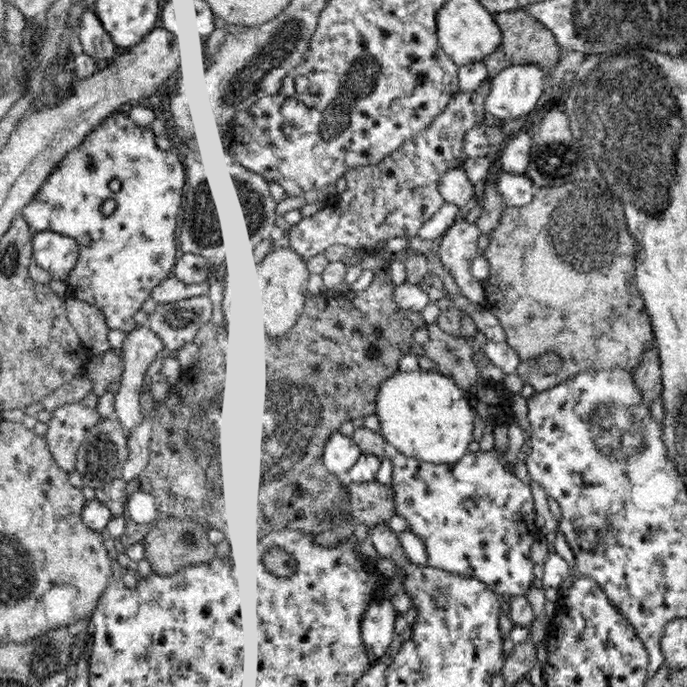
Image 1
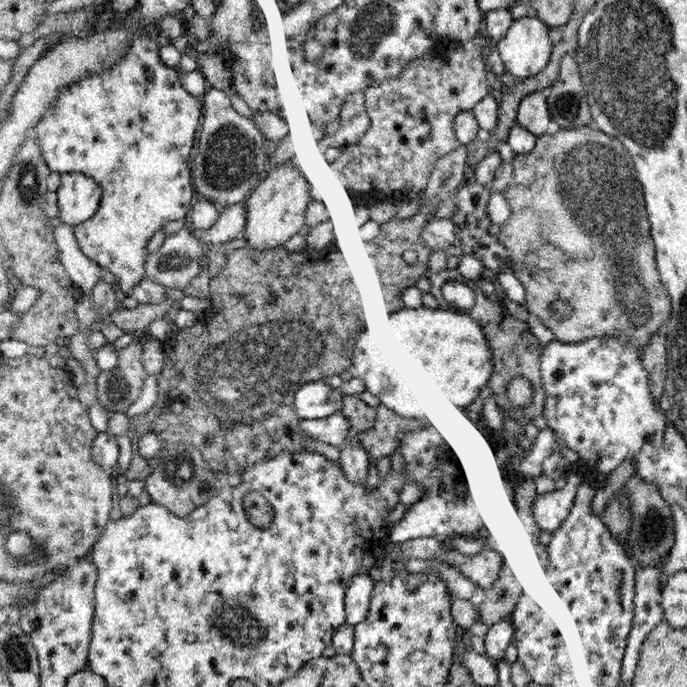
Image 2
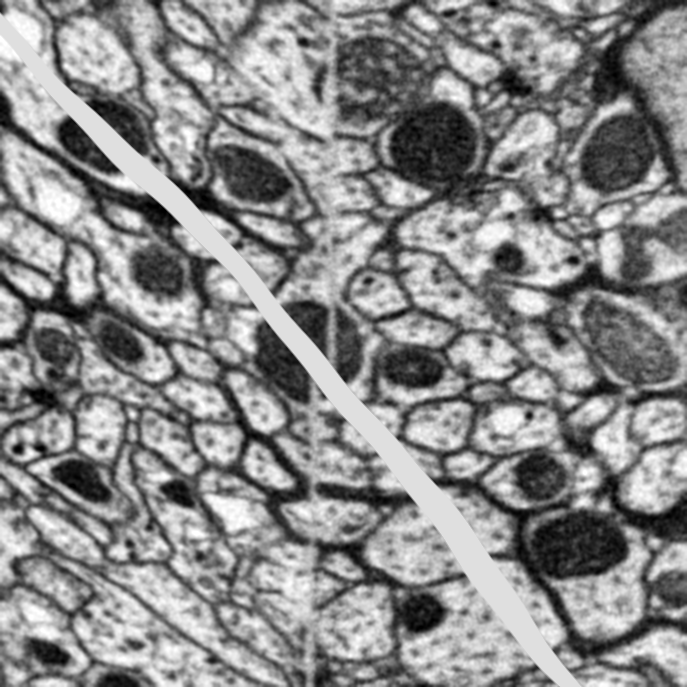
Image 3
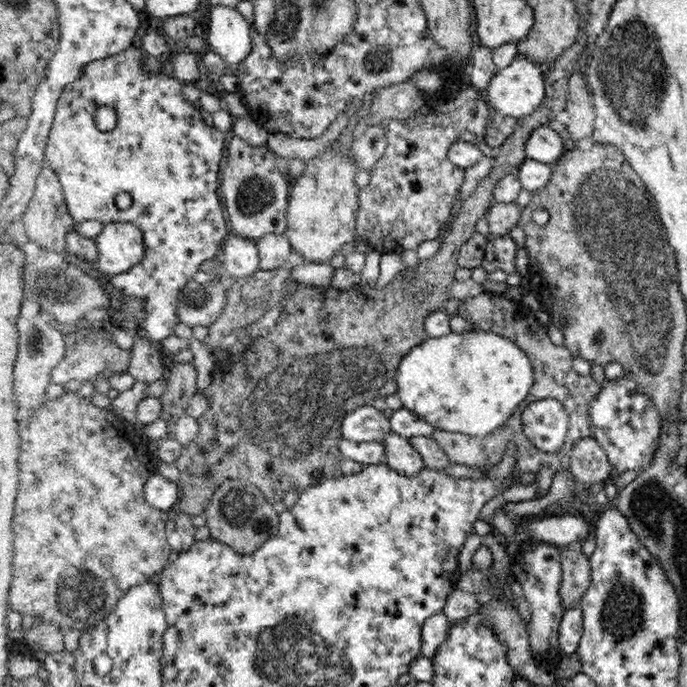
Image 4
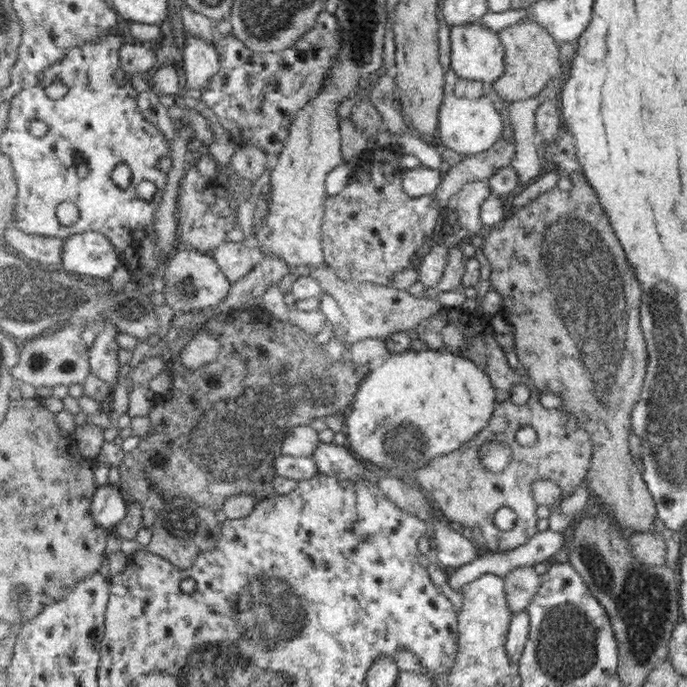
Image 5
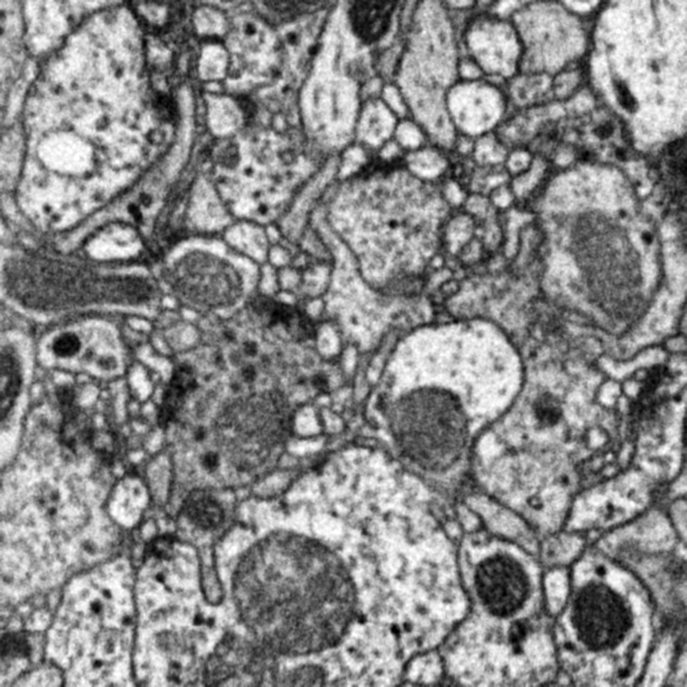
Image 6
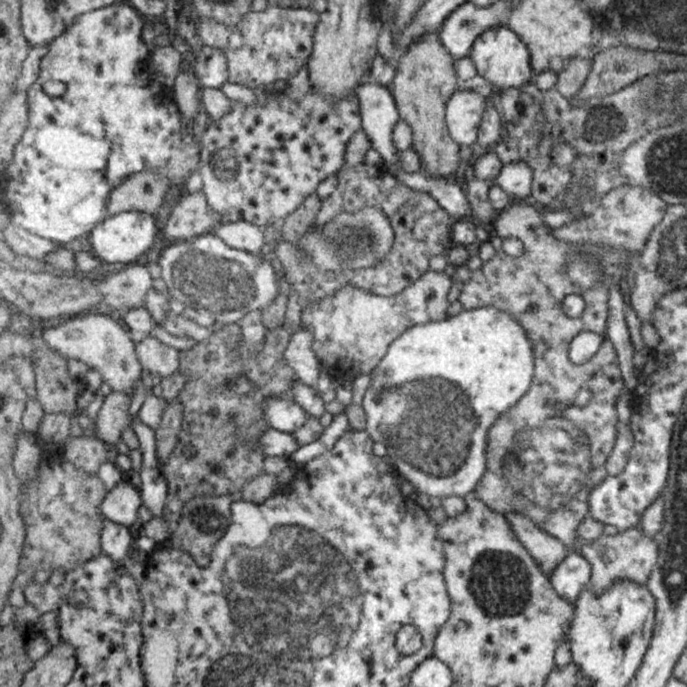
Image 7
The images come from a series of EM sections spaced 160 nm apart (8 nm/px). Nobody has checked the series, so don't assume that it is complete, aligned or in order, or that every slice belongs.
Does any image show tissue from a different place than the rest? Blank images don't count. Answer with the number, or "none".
3

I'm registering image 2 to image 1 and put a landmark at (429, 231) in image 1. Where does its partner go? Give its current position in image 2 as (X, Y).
(447, 175)

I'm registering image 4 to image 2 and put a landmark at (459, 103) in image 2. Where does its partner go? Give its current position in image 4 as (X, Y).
(466, 134)

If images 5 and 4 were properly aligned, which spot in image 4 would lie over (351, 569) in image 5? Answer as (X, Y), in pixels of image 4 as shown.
(407, 546)

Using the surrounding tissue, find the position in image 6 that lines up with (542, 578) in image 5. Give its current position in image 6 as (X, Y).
(570, 552)

